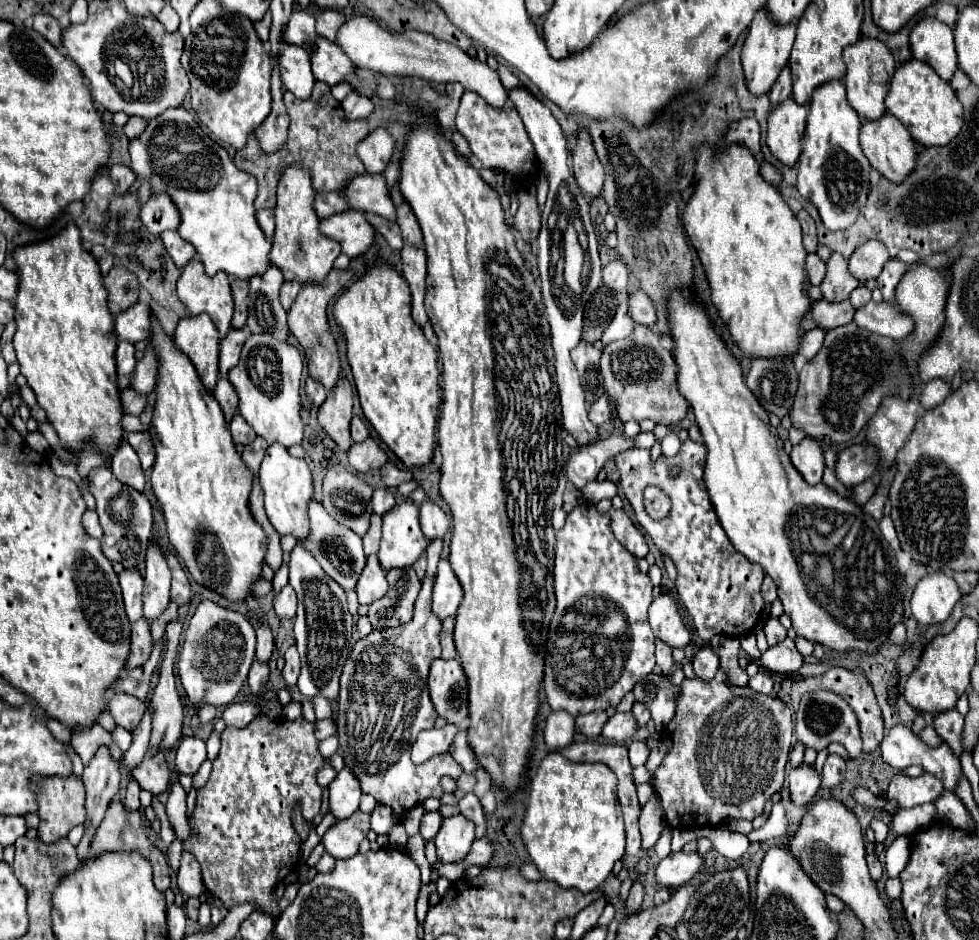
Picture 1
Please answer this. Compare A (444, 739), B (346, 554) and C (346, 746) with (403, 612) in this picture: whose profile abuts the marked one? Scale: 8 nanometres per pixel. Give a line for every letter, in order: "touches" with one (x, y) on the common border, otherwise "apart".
A: apart
B: apart
C: touches (393, 627)

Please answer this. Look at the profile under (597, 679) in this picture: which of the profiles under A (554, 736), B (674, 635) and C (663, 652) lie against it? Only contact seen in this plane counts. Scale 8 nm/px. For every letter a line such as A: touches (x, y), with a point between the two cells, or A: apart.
A: touches (564, 710)
B: touches (649, 621)
C: touches (654, 651)

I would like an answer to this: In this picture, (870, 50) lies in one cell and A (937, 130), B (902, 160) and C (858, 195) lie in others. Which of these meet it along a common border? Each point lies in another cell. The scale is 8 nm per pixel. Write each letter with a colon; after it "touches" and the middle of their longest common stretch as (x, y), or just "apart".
A: touches (884, 100)
B: touches (874, 119)
C: touches (849, 101)

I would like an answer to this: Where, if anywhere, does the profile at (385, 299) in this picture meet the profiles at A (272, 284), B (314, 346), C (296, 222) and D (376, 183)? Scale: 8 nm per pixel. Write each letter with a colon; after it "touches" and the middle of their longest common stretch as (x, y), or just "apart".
A: apart
B: touches (344, 288)
C: apart
D: apart

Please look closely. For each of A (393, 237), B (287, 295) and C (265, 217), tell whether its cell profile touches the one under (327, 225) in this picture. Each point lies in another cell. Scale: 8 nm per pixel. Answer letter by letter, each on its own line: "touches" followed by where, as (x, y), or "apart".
A: touches (370, 222)
B: apart
C: apart

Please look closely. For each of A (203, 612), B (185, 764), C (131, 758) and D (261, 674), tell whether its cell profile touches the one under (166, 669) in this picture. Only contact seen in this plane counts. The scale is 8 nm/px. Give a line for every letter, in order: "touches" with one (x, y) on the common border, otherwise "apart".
A: touches (177, 657)
B: touches (177, 743)
C: touches (151, 728)
D: apart

